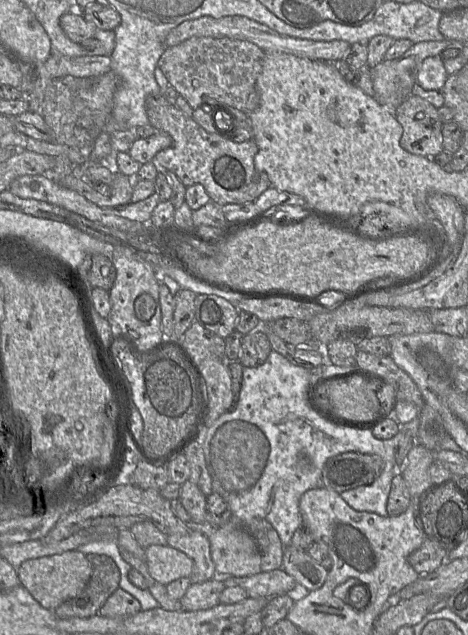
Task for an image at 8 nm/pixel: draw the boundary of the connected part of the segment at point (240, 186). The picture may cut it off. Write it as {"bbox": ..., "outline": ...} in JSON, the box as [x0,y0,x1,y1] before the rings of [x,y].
{"bbox":[145,95,271,206],"outline":[[[163,95],[147,97],[145,110],[149,124],[157,132],[169,134],[173,140],[171,147],[159,151],[152,159],[151,162],[156,166],[157,171],[173,172],[186,188],[195,184],[202,185],[211,202],[219,206],[254,202],[271,186],[267,174],[258,170],[254,165],[254,157],[258,152],[258,147],[253,140],[235,143],[225,136],[209,134]]]}

